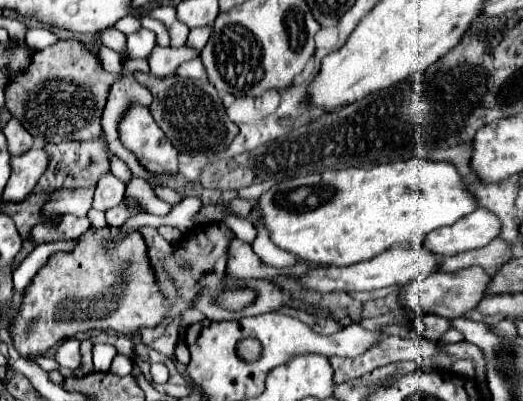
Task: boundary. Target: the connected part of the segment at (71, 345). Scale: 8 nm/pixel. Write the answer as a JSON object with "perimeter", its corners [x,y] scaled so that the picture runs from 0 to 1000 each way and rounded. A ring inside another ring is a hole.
{"perimeter":[[[128,845],[120,850],[109,875],[105,875],[105,895],[113,905],[113,915],[120,920],[151,920],[155,915],[155,875],[151,875],[151,845]]]}

